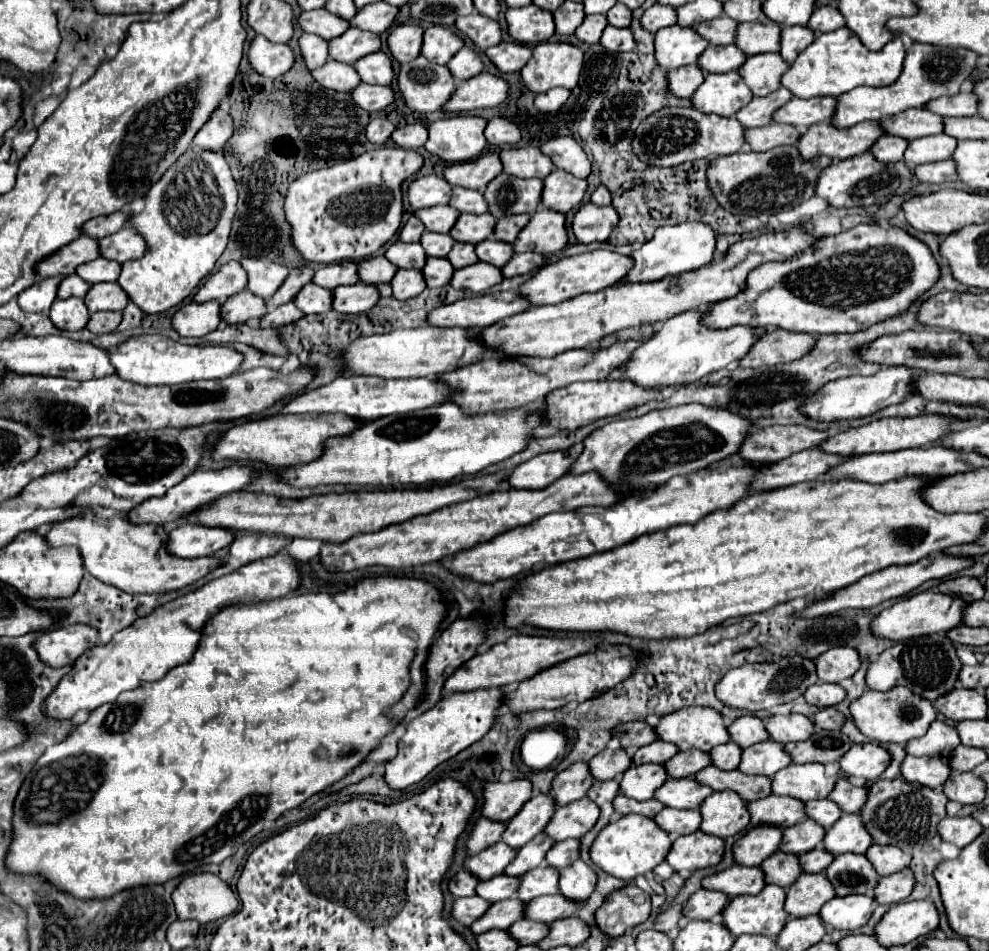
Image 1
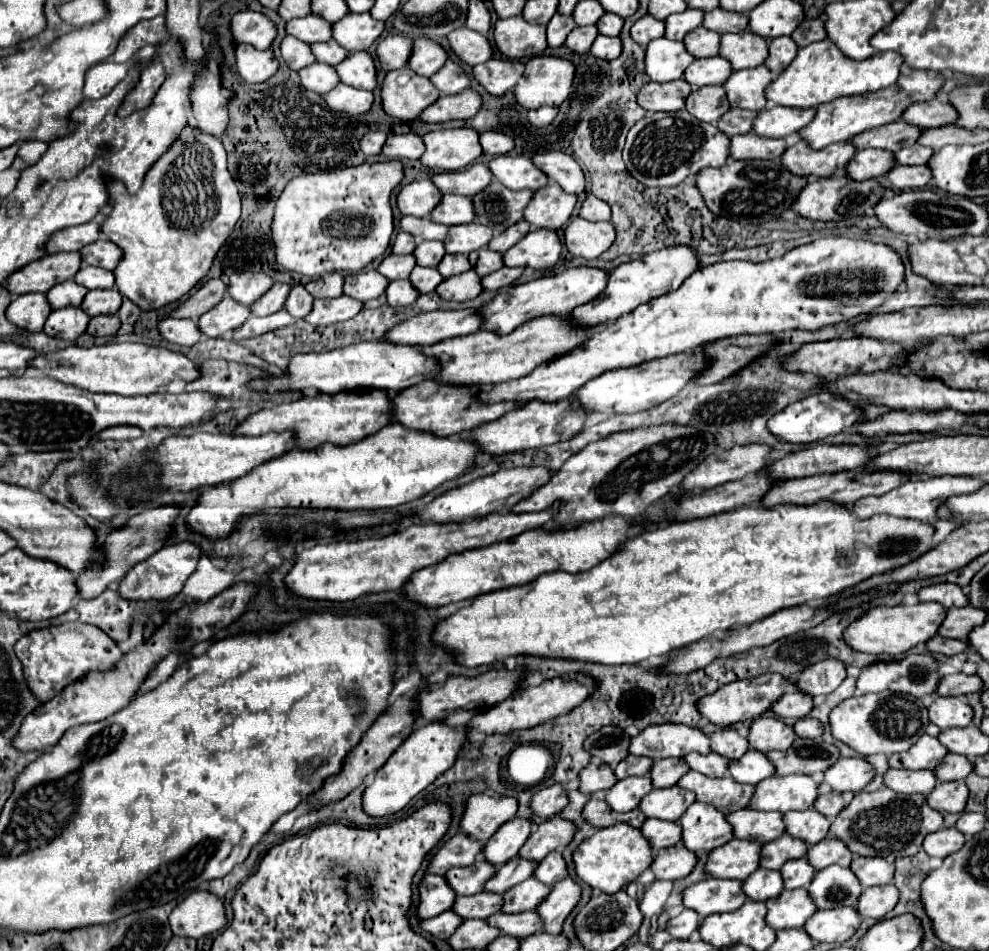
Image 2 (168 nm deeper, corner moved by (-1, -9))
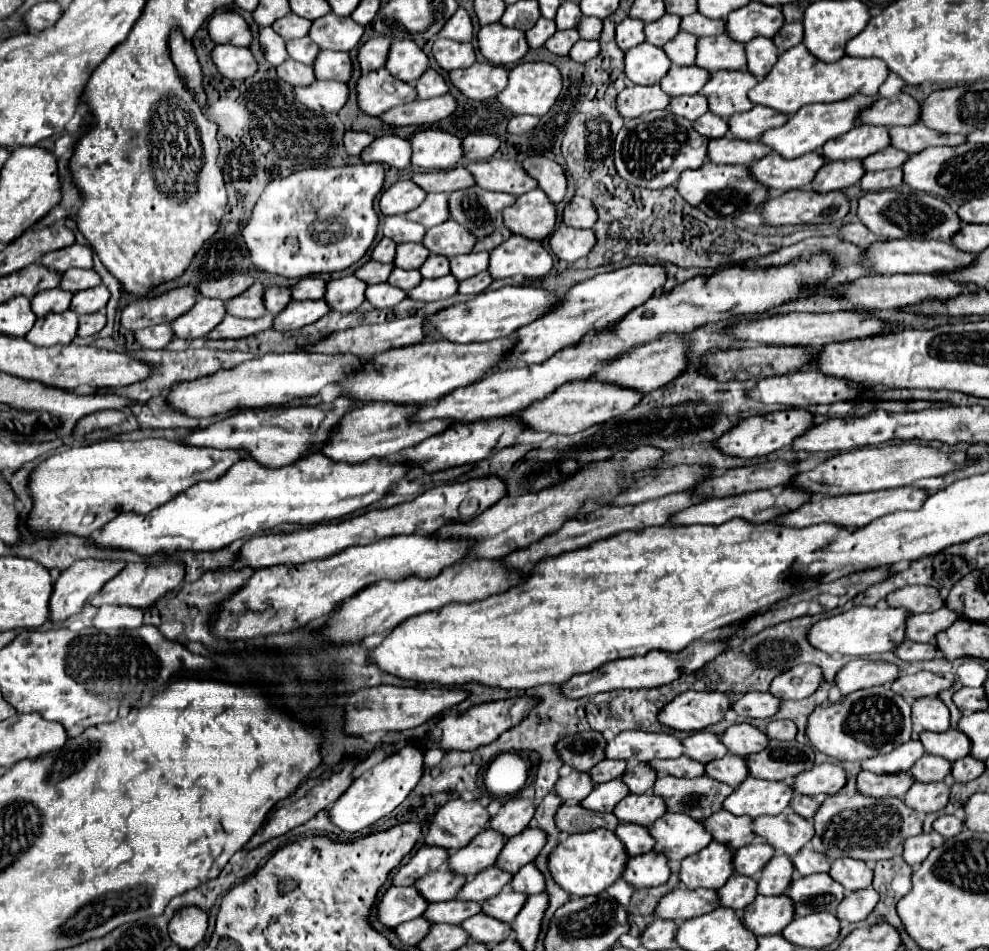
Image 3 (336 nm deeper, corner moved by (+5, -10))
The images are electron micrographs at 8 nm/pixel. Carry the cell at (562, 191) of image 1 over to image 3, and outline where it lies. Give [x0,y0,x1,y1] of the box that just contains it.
[503,189,557,239]

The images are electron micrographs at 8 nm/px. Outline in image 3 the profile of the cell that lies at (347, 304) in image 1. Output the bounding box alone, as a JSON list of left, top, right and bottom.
[275,299,331,331]

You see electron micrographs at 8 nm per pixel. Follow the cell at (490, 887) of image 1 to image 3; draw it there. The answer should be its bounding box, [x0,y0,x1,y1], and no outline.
[423,899,481,925]

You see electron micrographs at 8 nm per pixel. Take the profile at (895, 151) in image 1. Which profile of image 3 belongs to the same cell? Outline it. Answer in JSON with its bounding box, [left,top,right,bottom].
[811,161,865,193]

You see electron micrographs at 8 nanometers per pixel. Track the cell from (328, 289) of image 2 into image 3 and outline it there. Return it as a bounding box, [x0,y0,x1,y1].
[291,277,327,301]

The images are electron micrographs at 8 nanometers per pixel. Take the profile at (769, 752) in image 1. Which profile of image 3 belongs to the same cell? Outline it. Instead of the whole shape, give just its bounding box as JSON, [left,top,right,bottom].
[705,753,749,787]

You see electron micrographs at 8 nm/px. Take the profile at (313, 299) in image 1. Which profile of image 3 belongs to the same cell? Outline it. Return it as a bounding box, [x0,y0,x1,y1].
[265,287,291,315]

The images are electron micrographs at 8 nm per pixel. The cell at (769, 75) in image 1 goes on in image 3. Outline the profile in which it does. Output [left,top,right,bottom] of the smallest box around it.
[701,71,757,119]

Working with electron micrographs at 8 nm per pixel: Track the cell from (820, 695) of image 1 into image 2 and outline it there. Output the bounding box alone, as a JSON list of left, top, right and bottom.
[771,690,813,718]

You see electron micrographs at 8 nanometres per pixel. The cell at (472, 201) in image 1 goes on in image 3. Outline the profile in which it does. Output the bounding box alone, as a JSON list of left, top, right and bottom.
[405,193,449,227]

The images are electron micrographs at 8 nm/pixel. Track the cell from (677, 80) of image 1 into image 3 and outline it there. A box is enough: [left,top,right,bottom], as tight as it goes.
[617,85,671,119]

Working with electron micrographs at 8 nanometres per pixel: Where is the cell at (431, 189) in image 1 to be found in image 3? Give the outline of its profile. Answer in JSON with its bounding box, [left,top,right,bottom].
[379,179,427,215]

